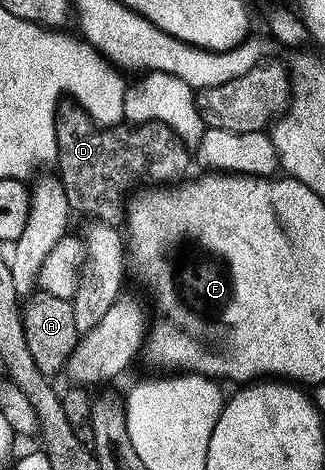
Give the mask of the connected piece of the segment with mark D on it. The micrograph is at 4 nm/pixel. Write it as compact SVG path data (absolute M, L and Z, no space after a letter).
M71 100L61 101L56 108L58 176L66 188L69 207L90 214L91 219L119 227L125 221L131 186L135 182L142 181L148 174L149 183L175 183L189 173L188 165L192 166L193 162L187 144L161 122L98 126Z

